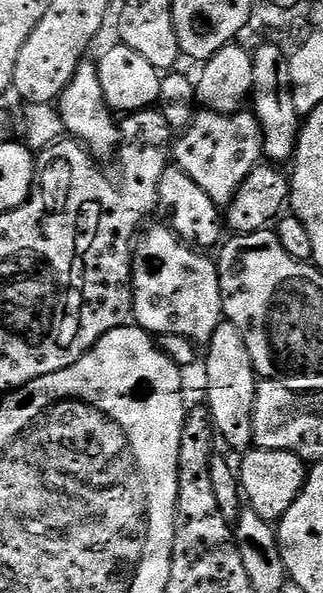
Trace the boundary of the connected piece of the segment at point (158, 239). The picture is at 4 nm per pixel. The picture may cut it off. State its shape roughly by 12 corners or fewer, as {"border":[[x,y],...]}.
{"border":[[168,225],[138,237],[132,321],[208,343],[217,263]]}

